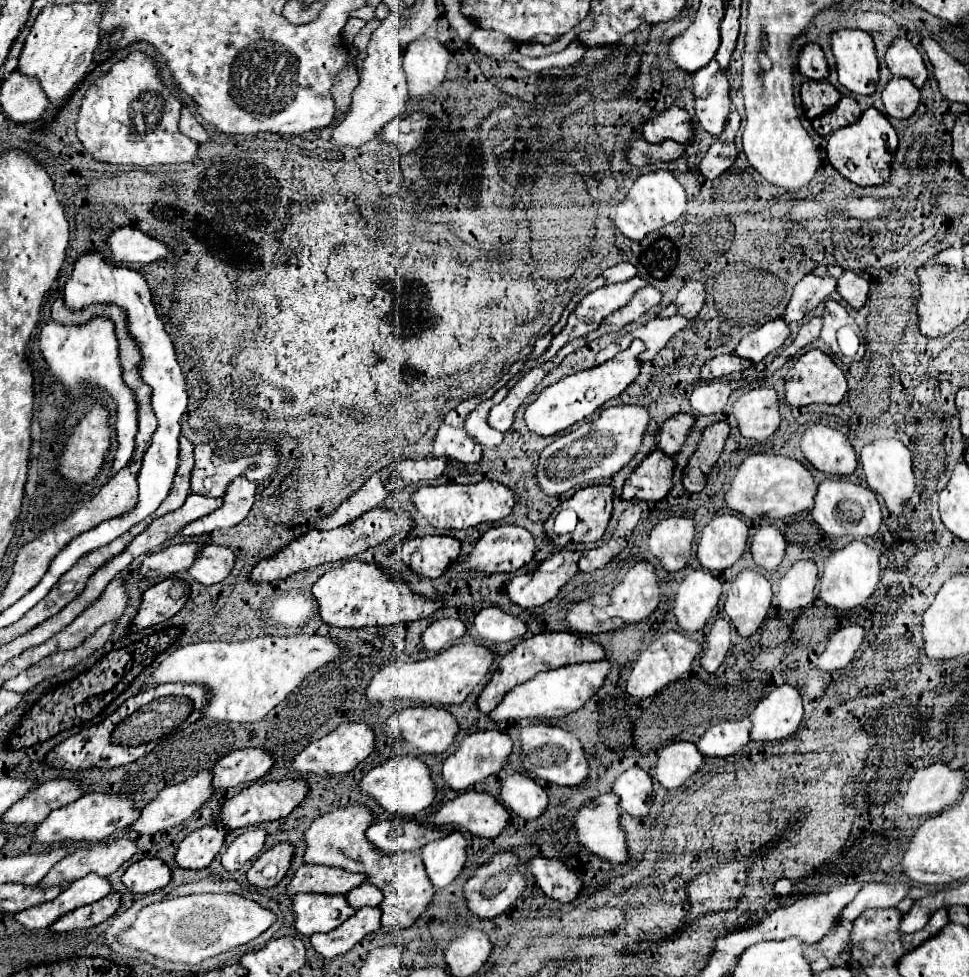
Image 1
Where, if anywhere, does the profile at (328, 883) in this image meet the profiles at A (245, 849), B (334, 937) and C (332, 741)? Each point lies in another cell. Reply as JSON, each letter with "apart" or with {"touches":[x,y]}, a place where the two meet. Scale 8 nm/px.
{"A":"apart","B":"apart","C":"apart"}

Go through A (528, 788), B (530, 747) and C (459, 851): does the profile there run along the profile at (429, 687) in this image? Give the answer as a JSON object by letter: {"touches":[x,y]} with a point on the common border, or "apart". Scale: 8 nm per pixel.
{"A":"apart","B":"apart","C":"apart"}

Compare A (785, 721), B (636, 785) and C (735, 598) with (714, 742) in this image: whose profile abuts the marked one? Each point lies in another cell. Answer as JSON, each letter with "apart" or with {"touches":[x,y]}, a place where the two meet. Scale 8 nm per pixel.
{"A":{"touches":[750,729]},"B":"apart","C":"apart"}

